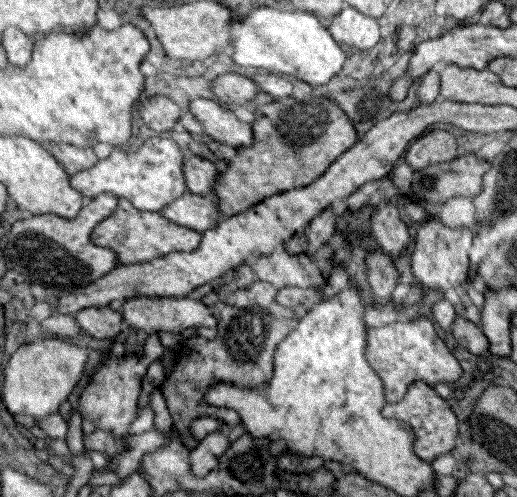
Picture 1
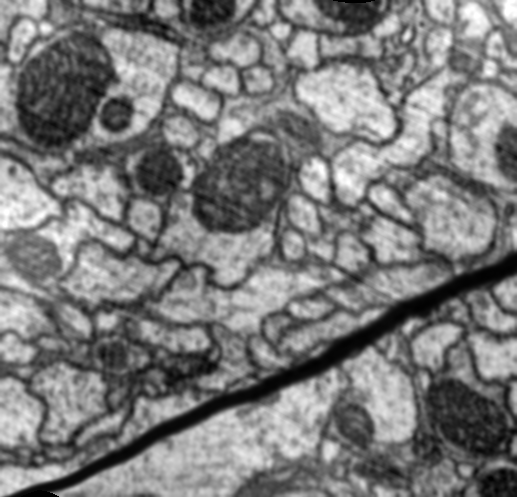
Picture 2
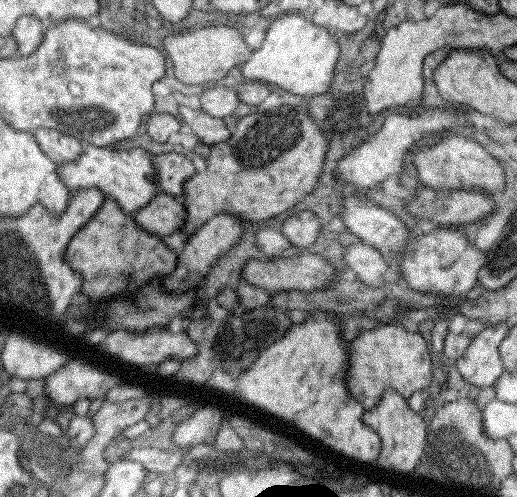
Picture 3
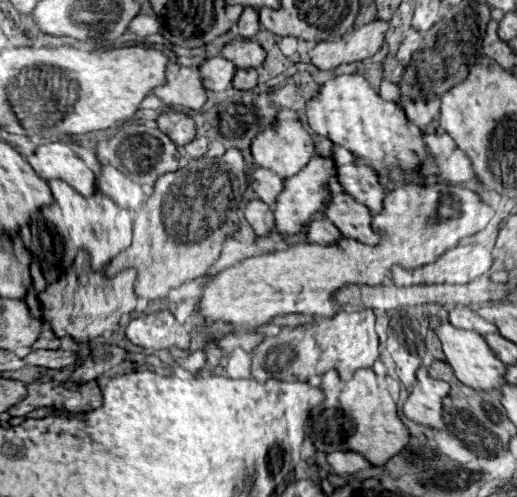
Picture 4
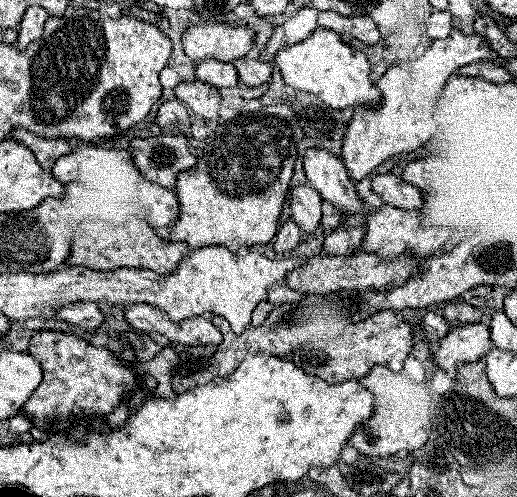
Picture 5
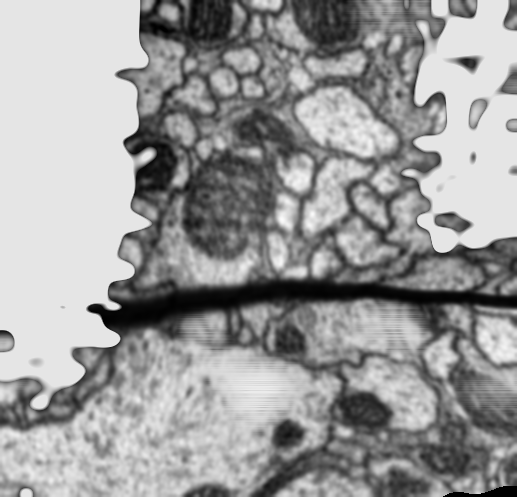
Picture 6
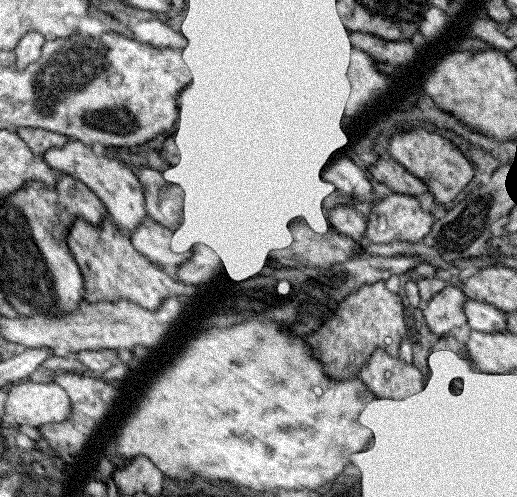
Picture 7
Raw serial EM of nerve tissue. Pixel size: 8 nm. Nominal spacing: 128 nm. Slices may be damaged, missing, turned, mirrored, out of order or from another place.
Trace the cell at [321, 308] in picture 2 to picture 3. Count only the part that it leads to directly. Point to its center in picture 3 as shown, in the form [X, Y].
[249, 296]

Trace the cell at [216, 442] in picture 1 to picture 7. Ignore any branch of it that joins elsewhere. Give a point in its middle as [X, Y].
[144, 477]

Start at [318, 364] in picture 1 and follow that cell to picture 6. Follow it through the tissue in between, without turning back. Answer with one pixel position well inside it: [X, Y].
[173, 448]

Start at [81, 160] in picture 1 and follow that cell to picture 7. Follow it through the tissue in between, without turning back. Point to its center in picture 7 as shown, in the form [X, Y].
[40, 140]

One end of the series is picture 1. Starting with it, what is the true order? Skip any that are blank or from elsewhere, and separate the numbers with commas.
1, 3, 7, 5, 2, 6, 4

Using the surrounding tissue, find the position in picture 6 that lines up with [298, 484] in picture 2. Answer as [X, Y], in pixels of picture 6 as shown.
[313, 473]

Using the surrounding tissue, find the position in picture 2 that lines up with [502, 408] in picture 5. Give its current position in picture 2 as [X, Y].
[493, 396]

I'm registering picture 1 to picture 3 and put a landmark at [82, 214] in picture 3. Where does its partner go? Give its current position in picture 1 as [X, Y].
[97, 212]

